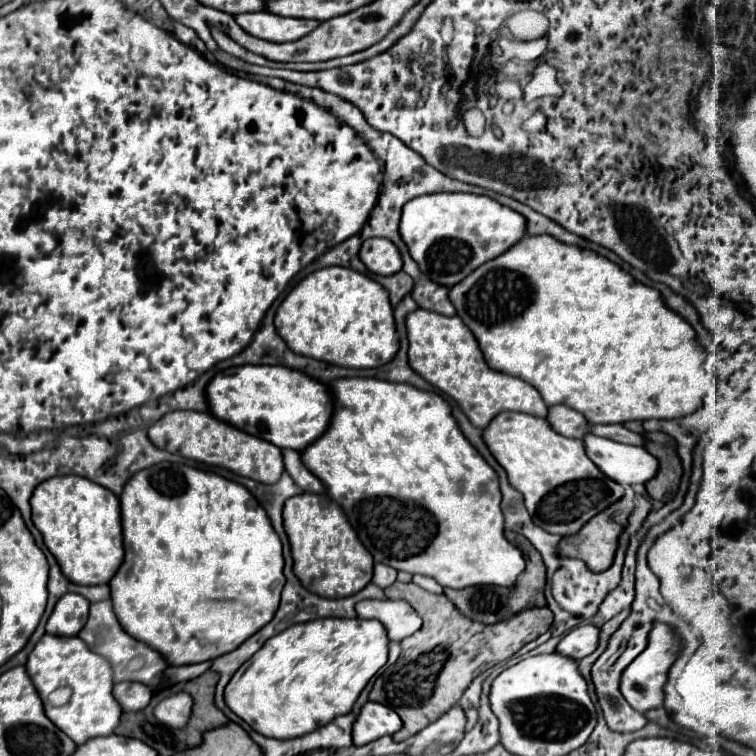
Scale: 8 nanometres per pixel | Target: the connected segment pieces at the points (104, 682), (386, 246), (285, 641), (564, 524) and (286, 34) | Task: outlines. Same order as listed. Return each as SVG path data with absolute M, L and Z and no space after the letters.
M44 635L26 661L26 671L36 685L48 719L76 745L92 737L110 735L118 727L122 709L112 695L112 669L104 657L90 651L80 637Z
M366 239L358 255L368 267L368 271L376 275L394 275L402 267L402 259L396 245L386 239Z
M314 619L292 625L268 639L230 679L224 689L224 701L232 713L246 721L256 733L272 739L294 739L330 723L338 715L350 713L354 701L366 683L388 659L388 637L380 621L366 619Z
M504 411L484 429L484 441L508 475L508 483L522 493L532 521L556 535L574 535L586 521L624 495L624 487L602 475L588 459L582 439L568 439L550 429L546 419Z
M258 11L258 13L240 13L234 15L234 21L252 37L260 37L272 43L286 43L304 37L320 21L314 19L292 19L292 17L274 17L272 13Z

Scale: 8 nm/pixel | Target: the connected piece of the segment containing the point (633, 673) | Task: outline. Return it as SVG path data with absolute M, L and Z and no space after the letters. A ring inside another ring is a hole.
M660 621L652 623L652 631L648 633L648 645L646 649L624 669L622 679L620 679L620 693L624 695L624 699L640 713L646 713L650 709L656 709L662 705L664 701L664 693L662 687L668 679L668 669L674 663L678 653L678 639L672 633L670 627L666 627Z

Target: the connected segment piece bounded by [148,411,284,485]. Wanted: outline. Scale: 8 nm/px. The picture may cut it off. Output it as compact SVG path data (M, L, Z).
M172 411L166 413L160 421L156 421L148 429L148 439L164 451L178 453L186 459L200 461L206 465L216 465L222 469L228 469L236 475L250 477L258 483L272 485L280 479L284 471L282 463L282 453L276 445L270 445L268 441L262 441L254 435L248 435L240 429L234 429L232 425L218 421L210 413L200 413L200 411Z

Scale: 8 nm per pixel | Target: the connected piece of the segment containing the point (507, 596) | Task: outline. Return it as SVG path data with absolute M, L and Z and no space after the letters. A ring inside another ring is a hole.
M506 533L506 537L508 537L510 543L514 543L522 551L522 555L526 559L526 569L518 577L518 581L516 581L514 587L496 587L496 585L494 587L486 587L486 585L480 585L480 587L466 587L466 589L444 589L446 597L460 609L462 615L466 615L472 621L498 623L498 621L502 621L506 617L512 617L514 613L518 613L522 609L528 609L528 607L544 607L546 605L546 599L544 599L546 567L542 563L540 553L520 533L512 533L512 535Z

